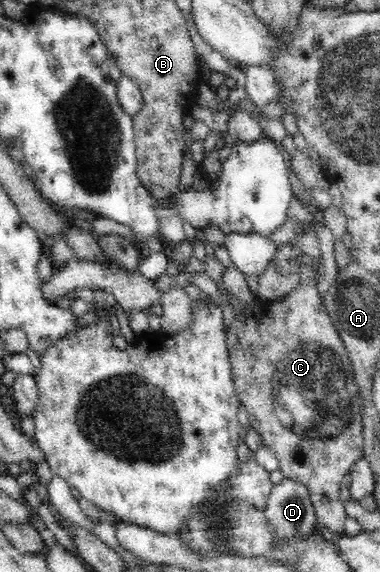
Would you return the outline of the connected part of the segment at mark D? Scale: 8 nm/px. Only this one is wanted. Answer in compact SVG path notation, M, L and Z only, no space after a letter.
M284 479L274 485L265 508L283 536L306 536L316 529L311 490L298 481Z

